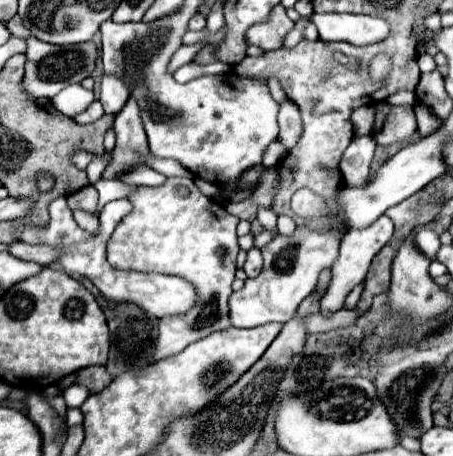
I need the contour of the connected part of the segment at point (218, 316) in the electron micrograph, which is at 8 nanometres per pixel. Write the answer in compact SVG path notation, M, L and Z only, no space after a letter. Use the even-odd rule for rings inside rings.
M171 178L163 186L157 186L157 188L139 186L135 192L127 196L127 200L133 204L133 210L117 224L115 232L111 234L107 242L107 262L117 270L157 272L157 274L185 278L187 282L195 286L195 292L199 294L199 302L187 314L167 316L159 320L159 338L157 338L153 360L161 360L161 358L181 352L191 342L205 338L215 330L227 328L227 300L231 296L231 282L235 278L235 260L239 252L237 232L235 232L239 218L227 214L223 206L203 196L191 178ZM179 186L185 186L189 194L181 196Z

